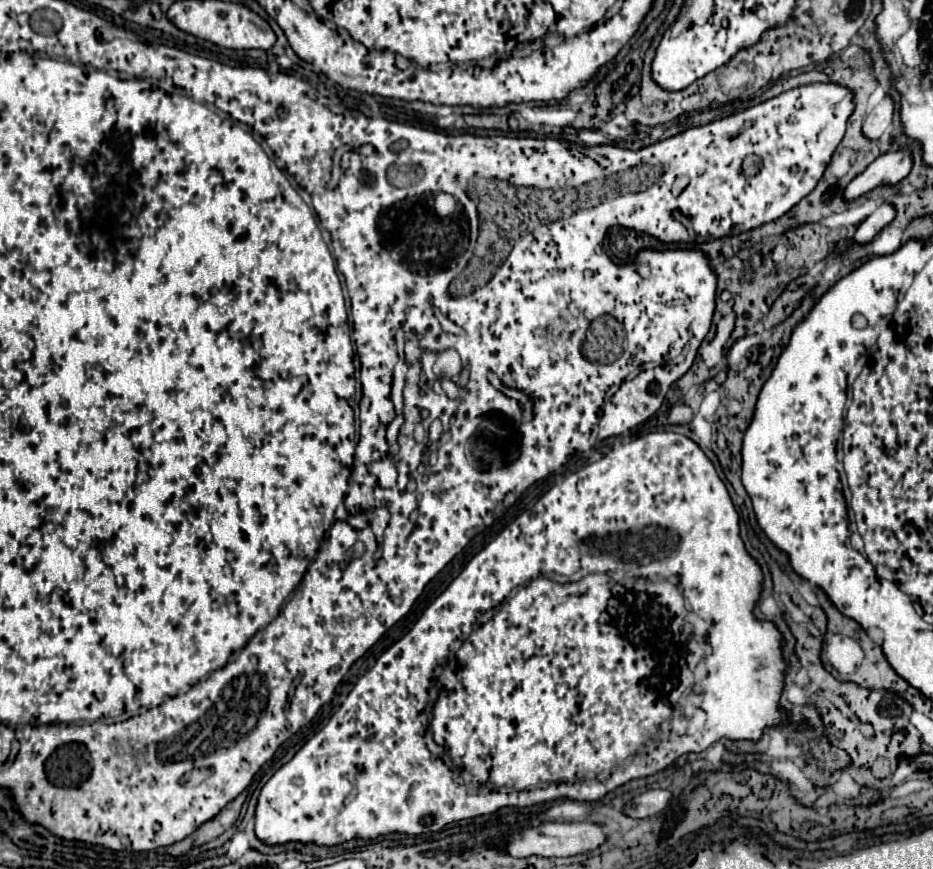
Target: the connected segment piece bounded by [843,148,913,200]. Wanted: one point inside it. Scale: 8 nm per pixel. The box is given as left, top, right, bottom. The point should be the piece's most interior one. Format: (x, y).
(893, 166)

